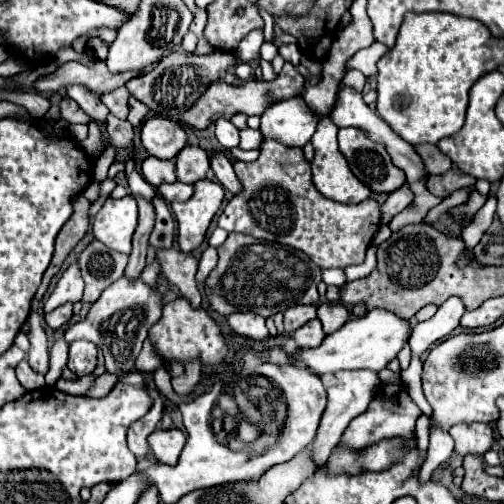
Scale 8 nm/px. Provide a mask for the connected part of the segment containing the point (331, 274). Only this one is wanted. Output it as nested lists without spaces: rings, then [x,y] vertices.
[[[330,267],[330,269],[324,269],[324,271],[322,271],[322,281],[324,281],[326,285],[342,287],[342,285],[346,283],[346,273],[344,273],[344,269],[334,269],[334,267]]]

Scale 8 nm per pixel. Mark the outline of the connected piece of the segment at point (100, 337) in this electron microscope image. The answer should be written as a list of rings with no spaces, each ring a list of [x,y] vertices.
[[[120,277],[108,289],[102,291],[100,299],[90,307],[88,317],[80,323],[74,323],[64,333],[66,341],[86,339],[98,345],[104,351],[106,369],[116,375],[124,375],[134,369],[134,359],[142,351],[142,343],[148,337],[148,329],[162,317],[162,293],[146,285],[142,279],[130,281],[128,277]]]

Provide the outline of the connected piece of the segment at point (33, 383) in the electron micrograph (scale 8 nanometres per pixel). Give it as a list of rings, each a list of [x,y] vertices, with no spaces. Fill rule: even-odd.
[[[26,359],[20,361],[20,365],[16,367],[16,377],[18,377],[18,381],[24,385],[26,391],[34,391],[34,389],[38,389],[38,387],[44,387],[44,375],[32,371]]]

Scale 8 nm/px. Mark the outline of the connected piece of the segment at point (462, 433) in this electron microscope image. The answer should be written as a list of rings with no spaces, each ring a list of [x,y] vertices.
[[[458,423],[452,425],[448,429],[448,433],[452,435],[452,439],[456,441],[456,453],[460,455],[470,455],[470,453],[478,453],[484,455],[492,443],[492,427],[488,423]]]

